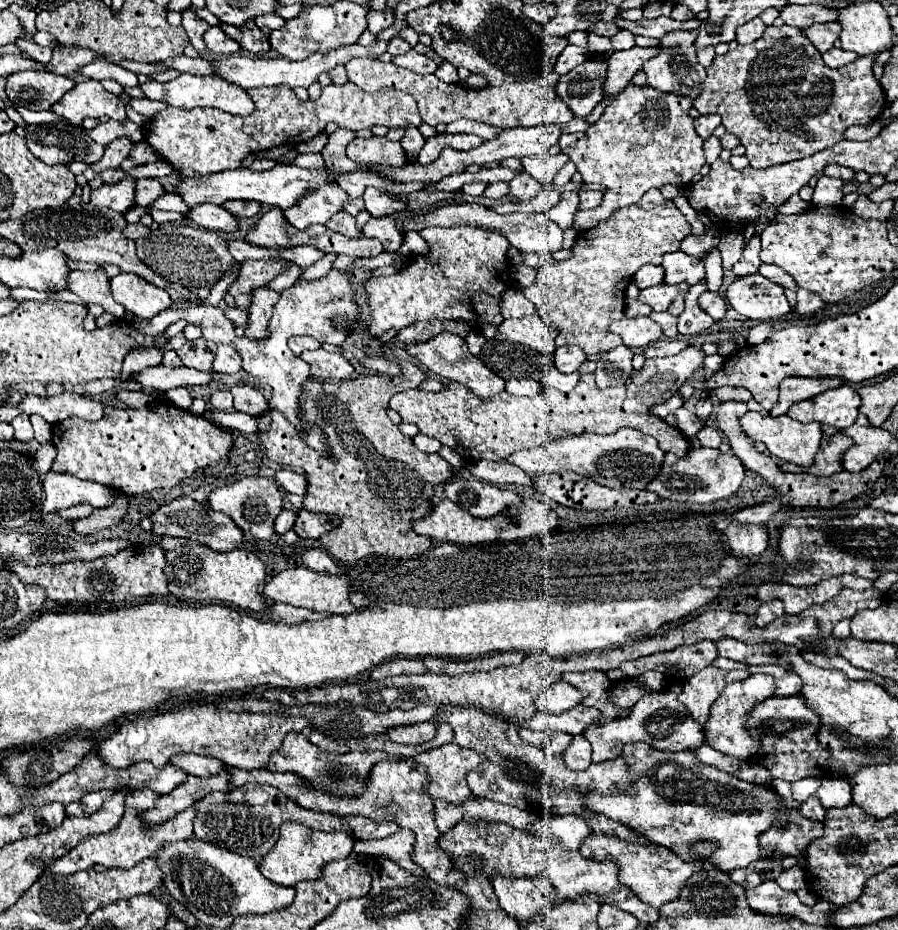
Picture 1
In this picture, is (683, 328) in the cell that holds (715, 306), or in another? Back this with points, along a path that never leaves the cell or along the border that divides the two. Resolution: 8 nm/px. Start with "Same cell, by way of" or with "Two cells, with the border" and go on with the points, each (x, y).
Two cells, with the border (699, 292), (698, 304), (700, 305), (700, 308), (702, 308), (702, 310), (704, 310), (706, 314), (709, 314), (712, 318), (714, 318), (715, 321)

